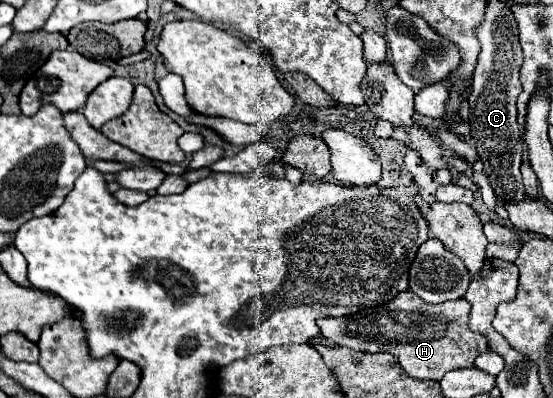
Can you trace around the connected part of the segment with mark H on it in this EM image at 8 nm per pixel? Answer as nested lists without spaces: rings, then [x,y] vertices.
[[[407,290],[401,292],[395,300],[377,306],[367,308],[363,312],[357,312],[355,316],[341,316],[341,318],[319,318],[317,326],[321,330],[321,336],[337,346],[347,346],[359,352],[389,352],[393,354],[403,370],[417,380],[441,380],[445,372],[455,368],[471,368],[477,354],[487,352],[489,344],[483,334],[475,334],[469,330],[469,312],[471,306],[465,298],[453,300],[453,302],[441,302],[441,304],[427,304],[423,302],[415,292]]]

